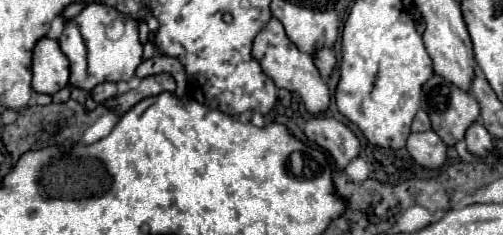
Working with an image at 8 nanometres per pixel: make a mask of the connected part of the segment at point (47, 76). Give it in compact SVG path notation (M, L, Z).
M51 37L39 39L33 49L33 91L55 95L69 83L69 61L63 55L59 41Z

